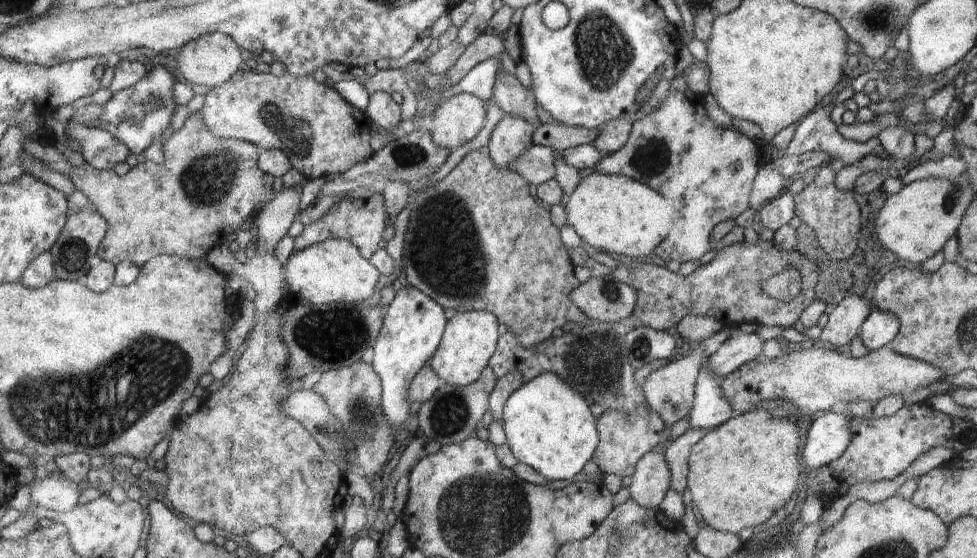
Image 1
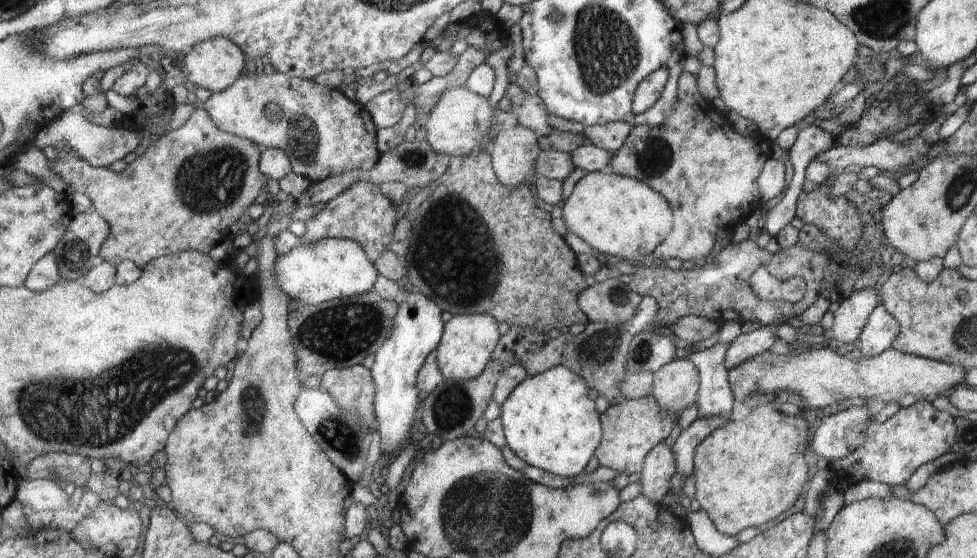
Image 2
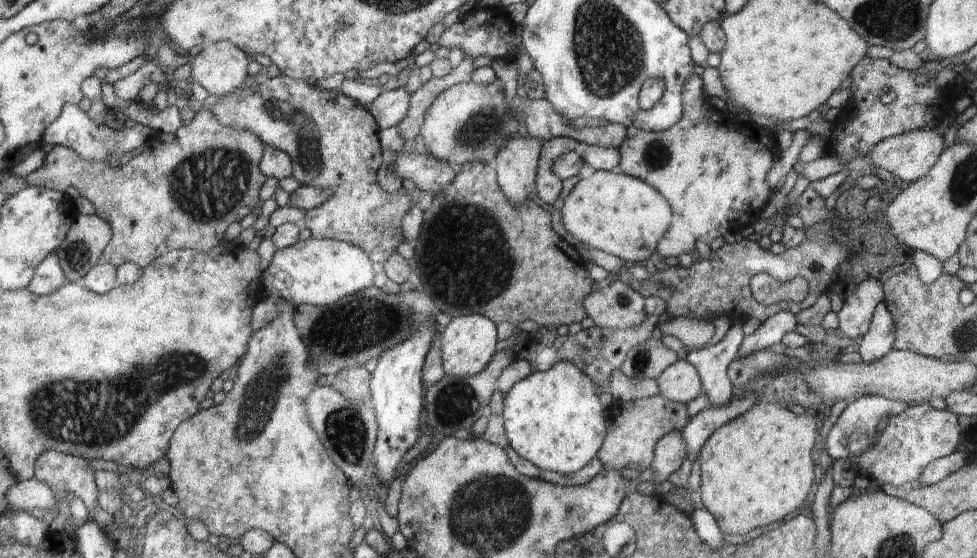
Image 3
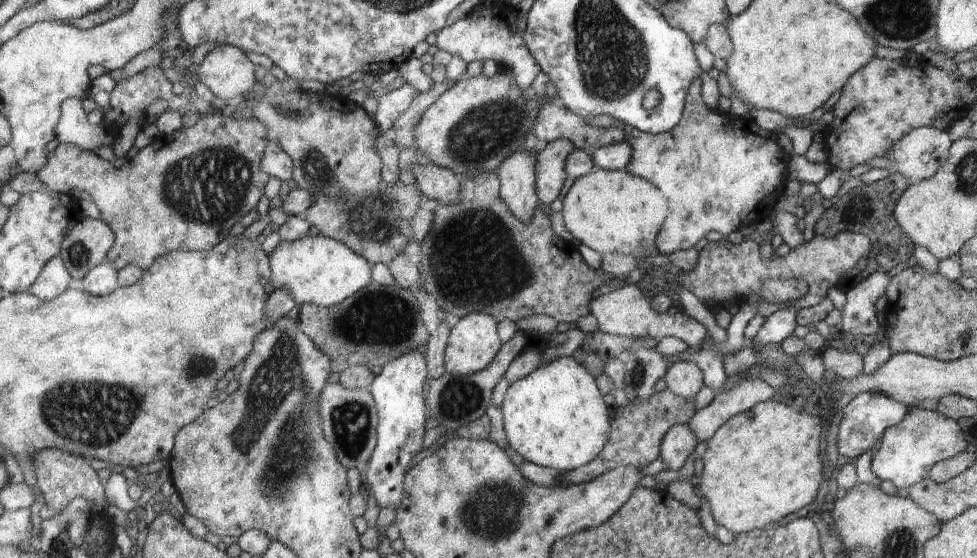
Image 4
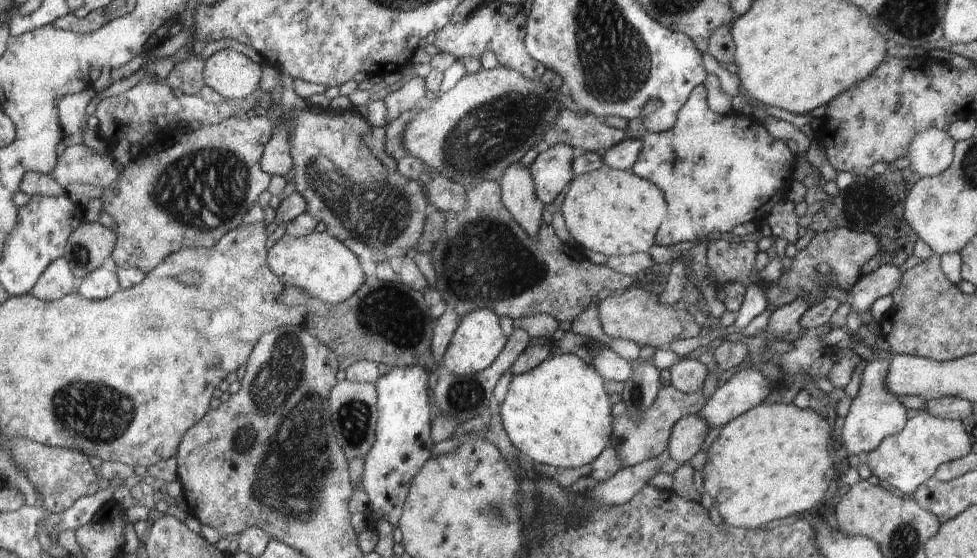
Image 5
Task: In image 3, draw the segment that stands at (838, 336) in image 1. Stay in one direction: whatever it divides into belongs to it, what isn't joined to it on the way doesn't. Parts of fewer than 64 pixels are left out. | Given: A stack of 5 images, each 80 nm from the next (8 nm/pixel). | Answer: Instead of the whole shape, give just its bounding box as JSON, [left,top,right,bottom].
[836,280,884,342]

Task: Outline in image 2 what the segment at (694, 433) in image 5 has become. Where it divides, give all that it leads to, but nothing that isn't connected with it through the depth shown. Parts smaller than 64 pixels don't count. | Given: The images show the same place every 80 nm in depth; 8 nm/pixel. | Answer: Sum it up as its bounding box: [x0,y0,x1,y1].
[641,440,677,502]

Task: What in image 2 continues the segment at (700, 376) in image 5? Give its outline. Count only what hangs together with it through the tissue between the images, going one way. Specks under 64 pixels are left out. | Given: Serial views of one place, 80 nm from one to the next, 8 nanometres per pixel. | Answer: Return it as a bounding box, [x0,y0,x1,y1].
[652,357,700,418]

